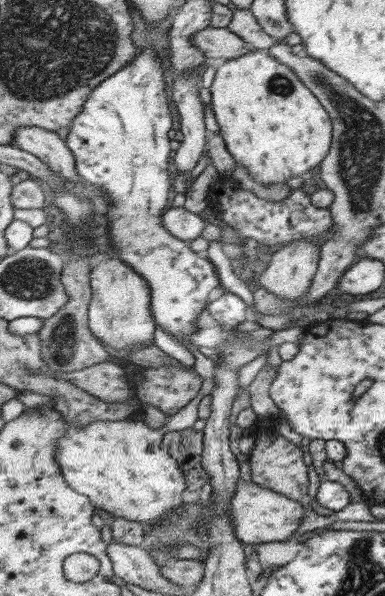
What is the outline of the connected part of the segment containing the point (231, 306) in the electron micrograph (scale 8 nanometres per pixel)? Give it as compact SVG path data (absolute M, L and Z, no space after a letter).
M225 293L218 299L209 302L210 313L224 327L237 326L251 316L247 302L237 294Z

